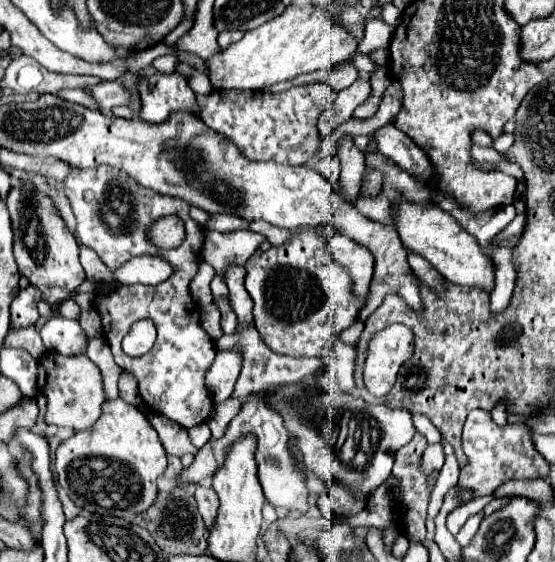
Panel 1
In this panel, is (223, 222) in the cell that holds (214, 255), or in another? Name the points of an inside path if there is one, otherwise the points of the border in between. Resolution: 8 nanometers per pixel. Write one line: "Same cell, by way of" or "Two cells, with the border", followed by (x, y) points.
Two cells, with the border (205, 229), (220, 231), (223, 233), (237, 232), (240, 230), (249, 229)

